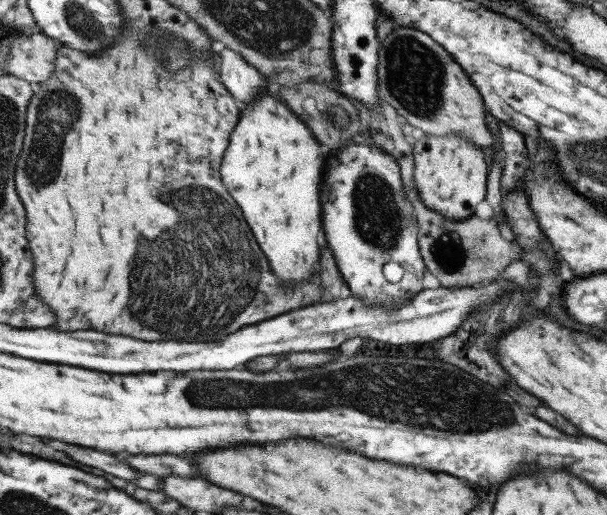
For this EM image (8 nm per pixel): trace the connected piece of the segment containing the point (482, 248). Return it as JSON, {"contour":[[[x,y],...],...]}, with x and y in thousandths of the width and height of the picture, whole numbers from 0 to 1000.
{"contour":[[[629,192],[629,206],[626,206],[626,214],[621,214],[621,217],[633,225],[631,243],[649,282],[649,287],[641,299],[652,309],[656,322],[659,322],[662,353],[666,353],[666,361],[672,365],[674,384],[684,402],[685,423],[689,423],[692,439],[690,478],[703,522],[722,542],[725,555],[735,559],[761,559],[761,555],[781,555],[781,551],[807,551],[840,509],[857,501],[857,487],[860,485],[857,485],[853,470],[832,456],[829,447],[822,443],[815,425],[806,423],[799,427],[786,419],[771,421],[761,427],[735,425],[730,423],[725,414],[718,414],[715,406],[705,404],[705,398],[692,384],[689,363],[685,363],[685,351],[682,351],[682,326],[685,326],[685,317],[682,315],[680,285],[666,272],[661,249],[656,245],[652,231],[656,223],[654,216],[639,198]]]}

